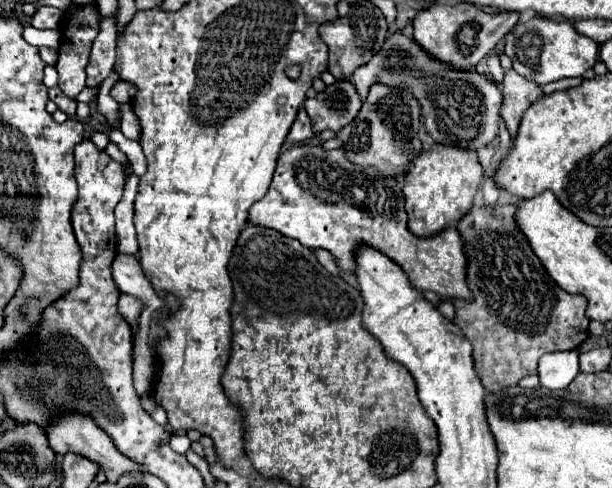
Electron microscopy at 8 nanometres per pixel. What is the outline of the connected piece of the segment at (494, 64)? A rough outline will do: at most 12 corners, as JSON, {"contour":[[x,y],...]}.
{"contour":[[499,54],[489,56],[489,74],[501,82],[505,70],[501,68]]}

